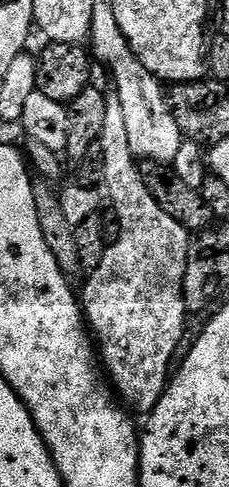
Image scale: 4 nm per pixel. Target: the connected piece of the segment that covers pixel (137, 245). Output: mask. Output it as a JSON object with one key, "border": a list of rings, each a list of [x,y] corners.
{"border":[[[116,96],[109,97],[106,104],[106,124],[98,141],[98,150],[99,148],[101,156],[104,157],[104,182],[108,185],[108,194],[116,205],[117,216],[120,217],[120,235],[116,242],[114,238],[102,256],[102,264],[98,264],[98,268],[87,275],[88,283],[84,286],[84,294],[82,290],[82,313],[98,343],[103,369],[115,393],[133,411],[151,412],[164,395],[164,389],[168,387],[174,370],[172,357],[184,338],[184,321],[190,317],[188,305],[184,302],[184,277],[190,234],[182,224],[178,224],[178,220],[174,220],[174,216],[170,216],[160,207],[158,200],[154,200],[150,188],[145,184],[138,159],[130,148],[130,136],[126,136],[122,104]]]}

